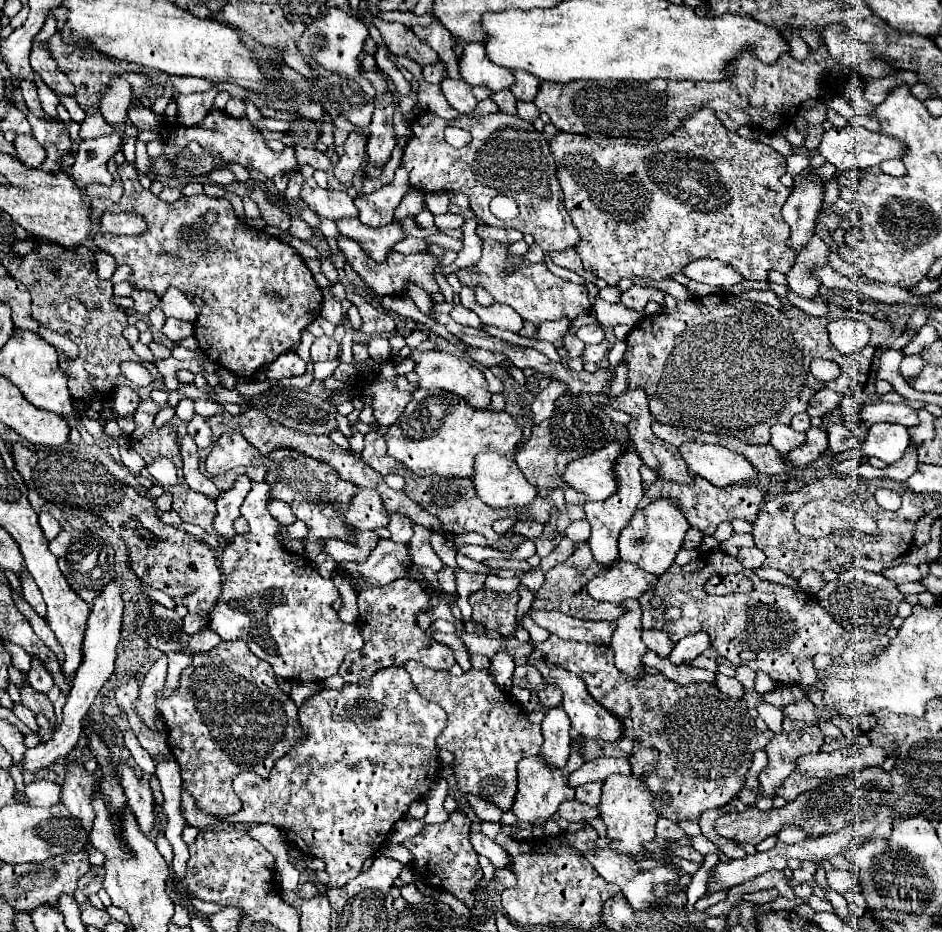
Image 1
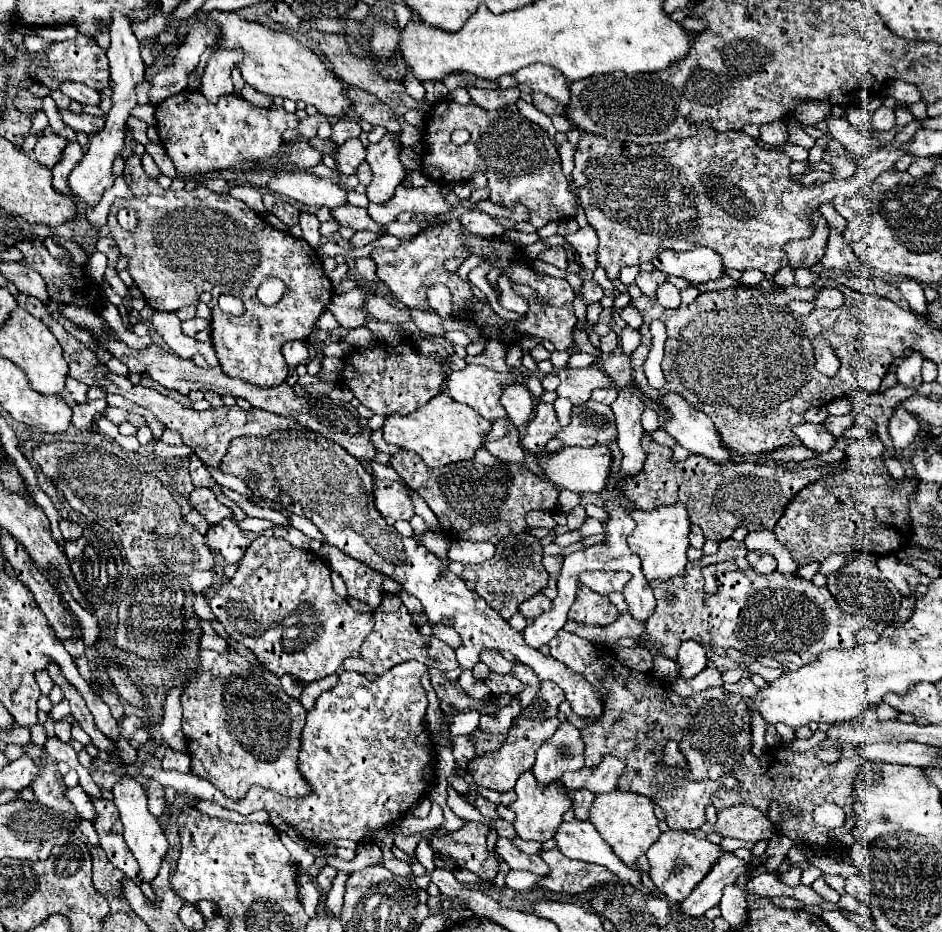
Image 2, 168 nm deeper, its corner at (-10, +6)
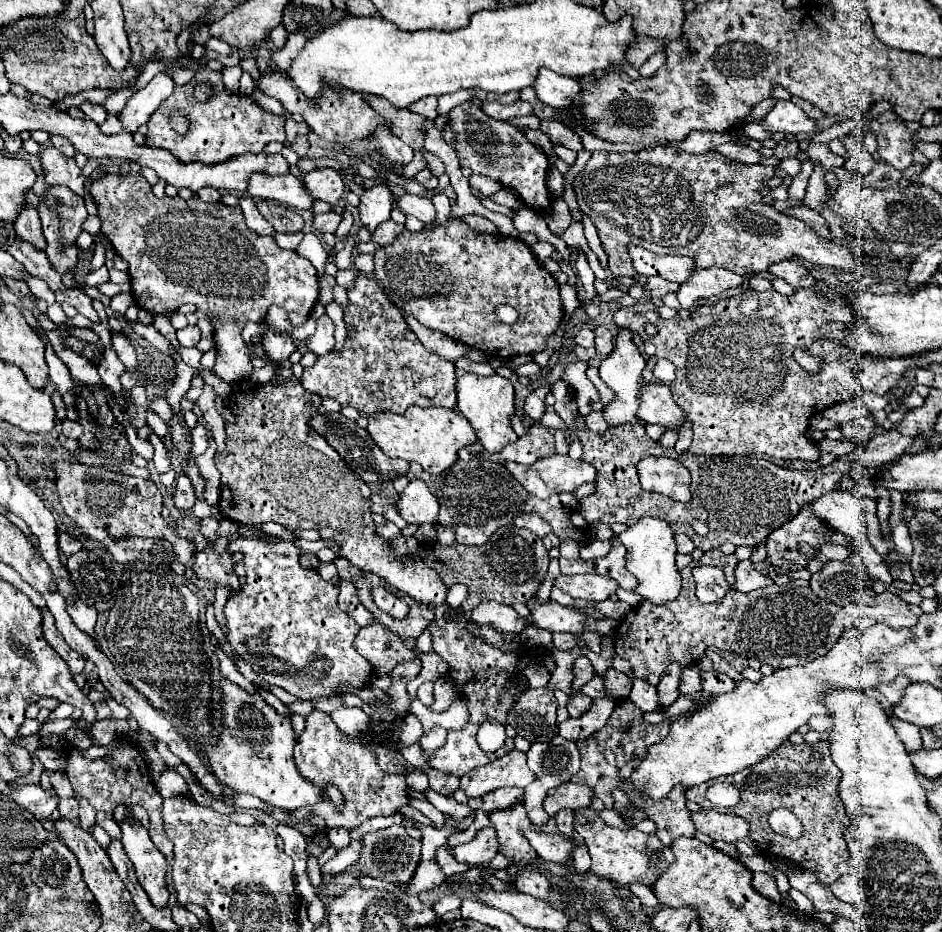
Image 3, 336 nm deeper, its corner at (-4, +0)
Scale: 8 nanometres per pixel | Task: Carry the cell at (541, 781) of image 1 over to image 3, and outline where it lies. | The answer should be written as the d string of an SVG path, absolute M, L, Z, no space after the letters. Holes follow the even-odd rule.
M517 802L511 810L491 812L489 818L495 824L499 844L503 846L501 852L507 858L513 858L513 862L529 864L537 856L535 850L531 850L531 844L527 842L527 838L523 838L525 828L535 828L531 826L527 812L523 810L523 802Z

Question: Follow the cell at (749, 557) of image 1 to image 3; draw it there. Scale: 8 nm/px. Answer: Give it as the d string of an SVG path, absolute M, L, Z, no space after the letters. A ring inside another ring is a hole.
M743 560L737 564L735 568L735 588L739 592L751 592L751 590L757 590L757 588L765 588L769 584L773 584L773 578L765 576L763 572L755 570L753 562L751 560Z

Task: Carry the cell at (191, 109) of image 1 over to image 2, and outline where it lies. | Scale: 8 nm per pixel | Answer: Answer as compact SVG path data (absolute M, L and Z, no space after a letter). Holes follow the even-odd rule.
M217 48L205 68L199 92L217 102L221 96L231 94L231 70L243 60L241 48Z

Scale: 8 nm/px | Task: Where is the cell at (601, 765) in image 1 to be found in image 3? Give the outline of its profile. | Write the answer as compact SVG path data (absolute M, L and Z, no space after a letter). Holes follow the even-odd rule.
M563 782L553 792L549 792L543 806L549 816L555 816L563 808L577 810L577 808L591 806L591 798L593 798L593 790L589 786L583 786L581 782L579 784L577 782Z

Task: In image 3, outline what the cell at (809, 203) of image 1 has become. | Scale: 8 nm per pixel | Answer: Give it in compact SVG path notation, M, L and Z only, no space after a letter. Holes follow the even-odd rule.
M785 258L777 264L773 264L769 268L769 272L775 274L777 278L783 278L793 288L807 288L807 286L815 284L815 278L807 272L807 268L803 266L803 262L799 258Z

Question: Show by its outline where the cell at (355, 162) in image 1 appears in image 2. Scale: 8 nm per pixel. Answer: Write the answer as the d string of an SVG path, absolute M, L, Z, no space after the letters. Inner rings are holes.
M351 138L343 146L339 146L337 158L335 158L335 166L337 166L339 174L351 176L351 174L357 172L357 166L363 160L365 160L365 148L363 148L361 140L359 138Z

